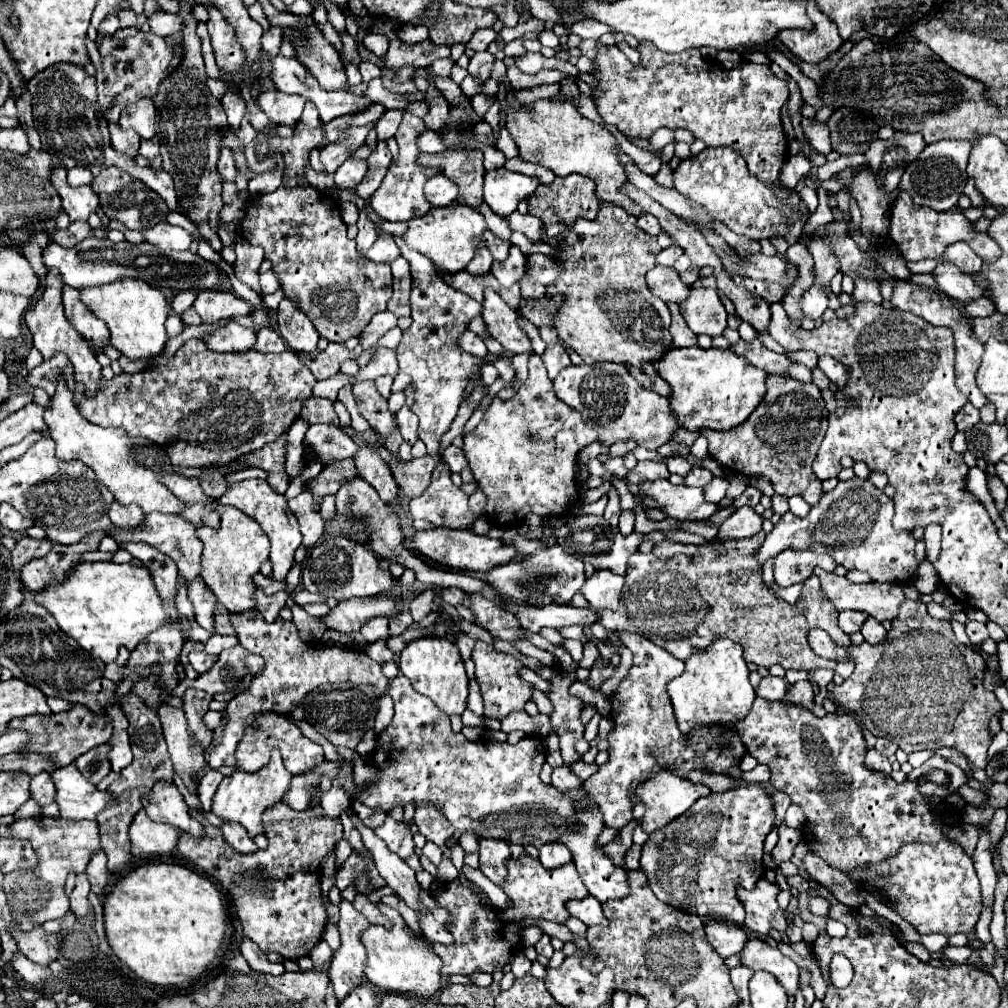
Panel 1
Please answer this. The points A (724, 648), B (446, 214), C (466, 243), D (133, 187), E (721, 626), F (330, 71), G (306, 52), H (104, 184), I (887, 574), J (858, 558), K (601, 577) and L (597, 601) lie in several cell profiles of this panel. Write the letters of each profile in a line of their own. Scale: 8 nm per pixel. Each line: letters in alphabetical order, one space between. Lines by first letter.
A
B C
D H
E
F G
I J
K L

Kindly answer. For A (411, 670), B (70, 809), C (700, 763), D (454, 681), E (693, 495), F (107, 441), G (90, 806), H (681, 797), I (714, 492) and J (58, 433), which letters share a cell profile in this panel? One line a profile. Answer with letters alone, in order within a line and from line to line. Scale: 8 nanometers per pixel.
A D
B G
C
E
F J
H
I

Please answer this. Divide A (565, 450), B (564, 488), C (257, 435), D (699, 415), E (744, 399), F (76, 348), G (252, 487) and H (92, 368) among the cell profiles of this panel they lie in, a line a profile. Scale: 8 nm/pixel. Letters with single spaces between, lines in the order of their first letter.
A B
C
D E
F H
G

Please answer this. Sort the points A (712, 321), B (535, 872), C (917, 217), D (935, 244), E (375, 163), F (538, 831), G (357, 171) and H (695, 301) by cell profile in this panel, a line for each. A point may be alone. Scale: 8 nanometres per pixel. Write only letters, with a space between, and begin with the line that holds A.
A H
B
C D
E
F
G

